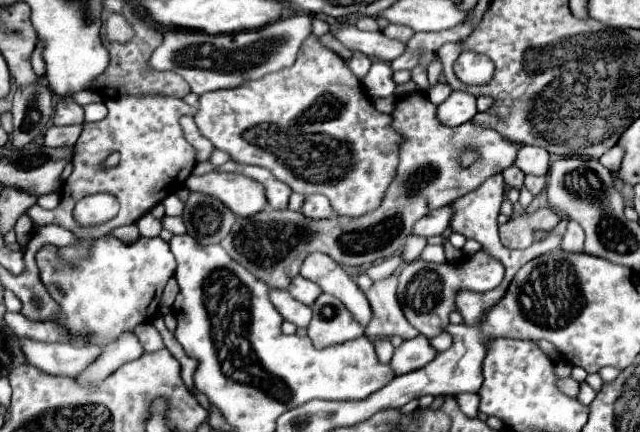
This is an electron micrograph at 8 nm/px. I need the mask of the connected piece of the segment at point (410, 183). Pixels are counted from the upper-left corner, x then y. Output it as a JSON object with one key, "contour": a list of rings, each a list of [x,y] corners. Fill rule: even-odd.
{"contour":[[[425,92],[401,98],[393,118],[393,128],[405,136],[405,142],[401,144],[397,176],[377,210],[361,218],[335,216],[327,220],[309,220],[293,210],[263,210],[245,220],[237,220],[229,236],[221,240],[223,250],[255,278],[277,290],[289,288],[289,282],[299,274],[301,262],[311,252],[325,252],[341,266],[373,264],[399,252],[419,218],[451,204],[455,198],[475,190],[485,178],[511,166],[523,148],[519,142],[509,142],[495,130],[477,126],[471,120],[457,128],[443,126],[435,116],[435,104],[427,102]],[[465,150],[479,154],[467,168],[461,166],[461,154]]]}

